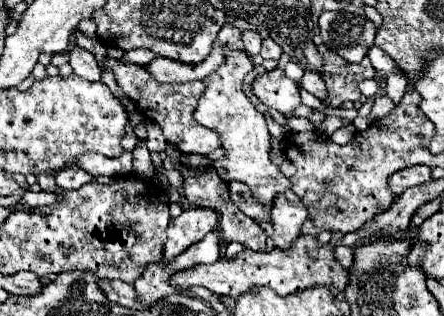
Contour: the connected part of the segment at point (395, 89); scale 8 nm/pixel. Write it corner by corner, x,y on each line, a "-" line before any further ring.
389,73
385,85
387,85
387,95
389,95
389,99
397,105
397,103
401,101
401,97
405,95
407,87
409,87
409,81
407,81
407,77
401,75
401,73

